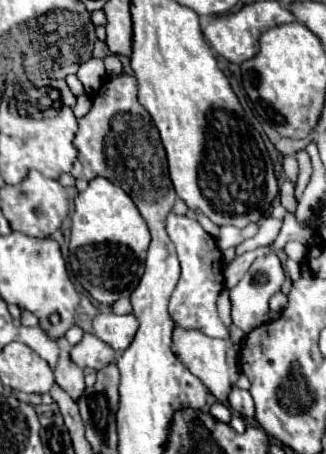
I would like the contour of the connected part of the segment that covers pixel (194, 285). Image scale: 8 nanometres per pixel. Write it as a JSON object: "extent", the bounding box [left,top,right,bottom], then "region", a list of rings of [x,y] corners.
{"extent":[167,211,229,339],"region":[[[173,211],[167,217],[167,233],[173,241],[179,263],[181,263],[181,277],[169,301],[169,315],[177,327],[183,329],[197,329],[209,337],[229,339],[229,329],[221,323],[217,315],[217,297],[223,291],[223,253],[217,247],[215,237],[211,237],[199,221],[193,221],[185,215],[175,215]]]}

